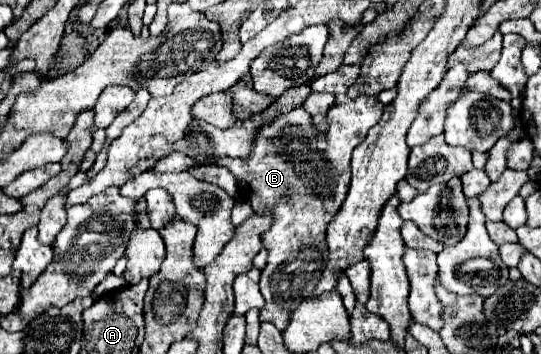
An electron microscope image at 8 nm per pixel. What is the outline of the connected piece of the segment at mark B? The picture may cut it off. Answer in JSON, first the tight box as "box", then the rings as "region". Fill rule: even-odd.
{"box":[218,63,384,331],"region":[[[342,63],[336,71],[326,73],[318,77],[316,81],[312,81],[313,92],[330,93],[338,101],[336,107],[328,111],[328,123],[330,123],[328,133],[316,131],[316,127],[312,125],[312,117],[304,109],[294,109],[290,113],[280,115],[276,121],[272,121],[270,125],[258,131],[258,137],[252,147],[254,153],[246,161],[242,159],[220,159],[218,161],[218,165],[234,173],[238,187],[244,191],[252,209],[258,215],[270,213],[274,219],[272,229],[262,235],[264,249],[268,251],[268,263],[260,277],[260,293],[266,299],[266,305],[260,311],[260,321],[270,321],[280,331],[286,329],[290,311],[294,311],[294,307],[298,307],[302,299],[308,299],[312,295],[322,275],[322,269],[326,263],[326,225],[330,223],[330,219],[334,219],[334,215],[340,211],[346,199],[346,193],[350,187],[350,155],[354,147],[362,143],[362,139],[368,135],[368,129],[374,127],[374,123],[378,123],[384,111],[384,105],[380,103],[378,97],[368,97],[368,95],[356,97],[356,99],[346,97],[346,89],[356,81],[358,71],[360,71],[358,65]]]}

